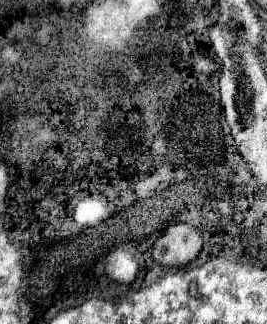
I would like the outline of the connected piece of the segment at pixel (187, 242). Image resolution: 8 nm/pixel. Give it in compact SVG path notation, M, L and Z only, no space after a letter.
M180 223L180 225L168 227L166 233L154 243L152 257L160 265L182 267L194 261L200 249L202 249L200 233L194 227Z

